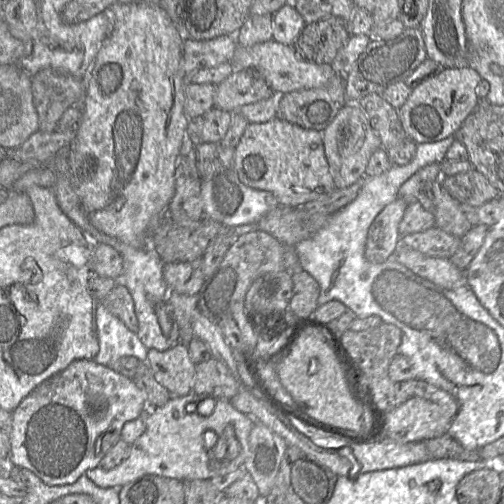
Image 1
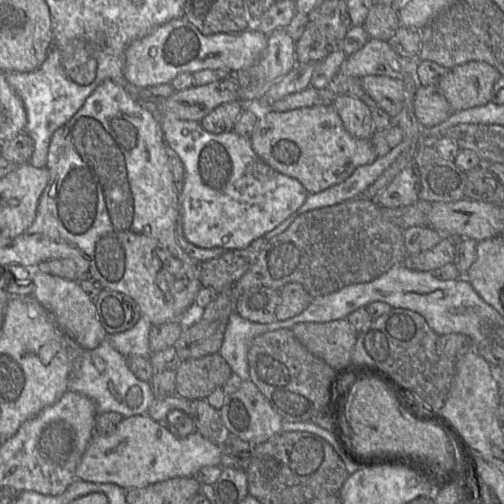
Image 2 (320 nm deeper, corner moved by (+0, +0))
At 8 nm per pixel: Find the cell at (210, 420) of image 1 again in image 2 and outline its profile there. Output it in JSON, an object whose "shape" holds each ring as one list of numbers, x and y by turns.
{"shape":[[141,414,123,417,112,434,92,438,76,468,76,478,93,483,112,483,129,490,171,478,194,476,204,467,220,465,221,457,221,445,205,438,200,432,195,431,186,438,177,438,162,423,147,414]]}

